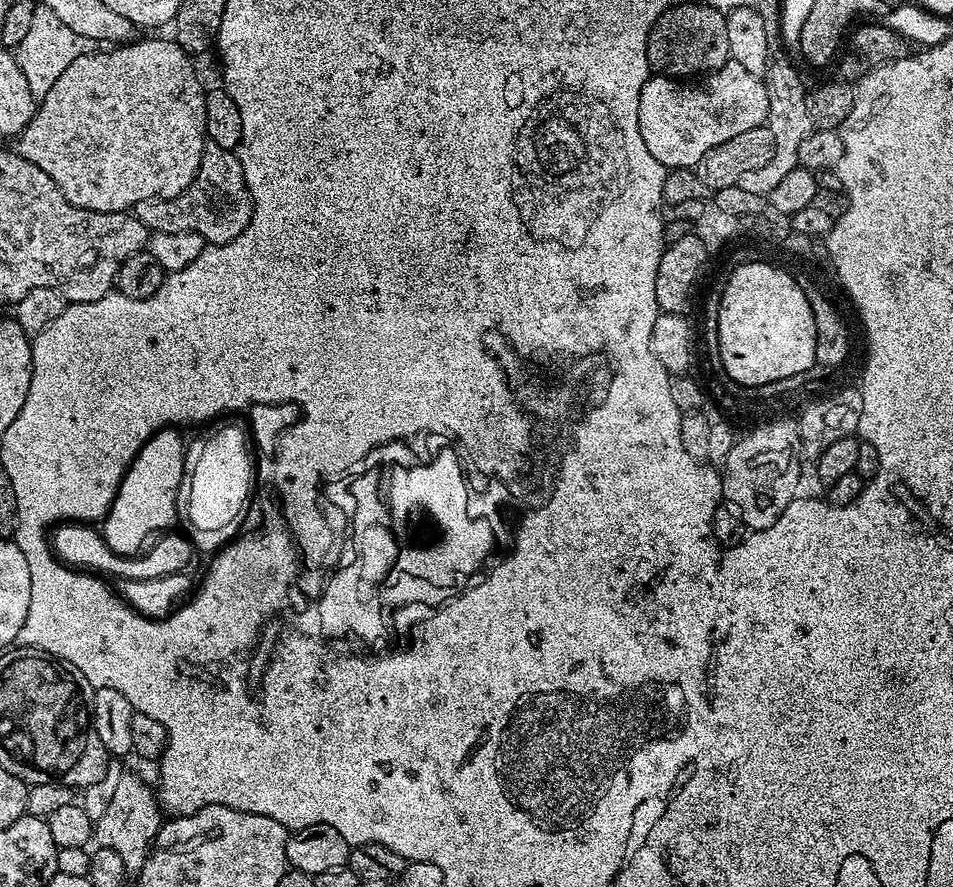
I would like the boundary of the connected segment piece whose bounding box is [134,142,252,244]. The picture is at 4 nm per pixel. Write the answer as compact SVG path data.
M205 143L202 162L187 190L172 200L138 202L134 214L138 222L146 225L149 233L193 232L208 244L225 244L238 238L252 217L252 198L248 195L239 155L233 149Z

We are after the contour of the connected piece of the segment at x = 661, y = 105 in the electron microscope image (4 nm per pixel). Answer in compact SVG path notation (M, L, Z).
M729 58L716 72L707 73L699 82L649 75L638 98L638 130L646 150L662 162L665 169L691 168L714 146L730 142L737 134L761 127L767 118L767 83L750 74Z

